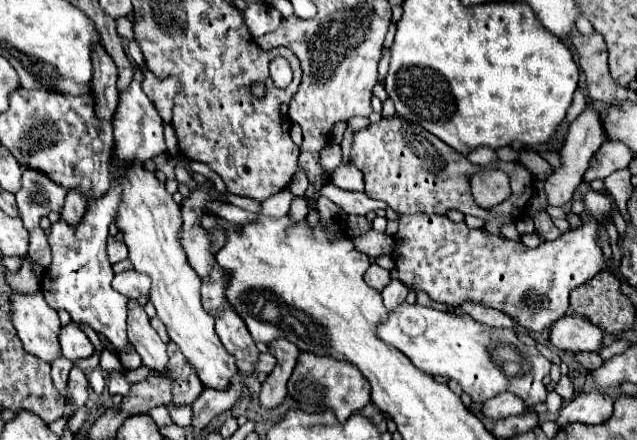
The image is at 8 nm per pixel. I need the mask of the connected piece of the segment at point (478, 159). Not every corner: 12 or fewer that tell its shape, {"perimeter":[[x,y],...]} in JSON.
{"perimeter":[[486,147],[474,149],[468,161],[488,165],[496,155]]}

